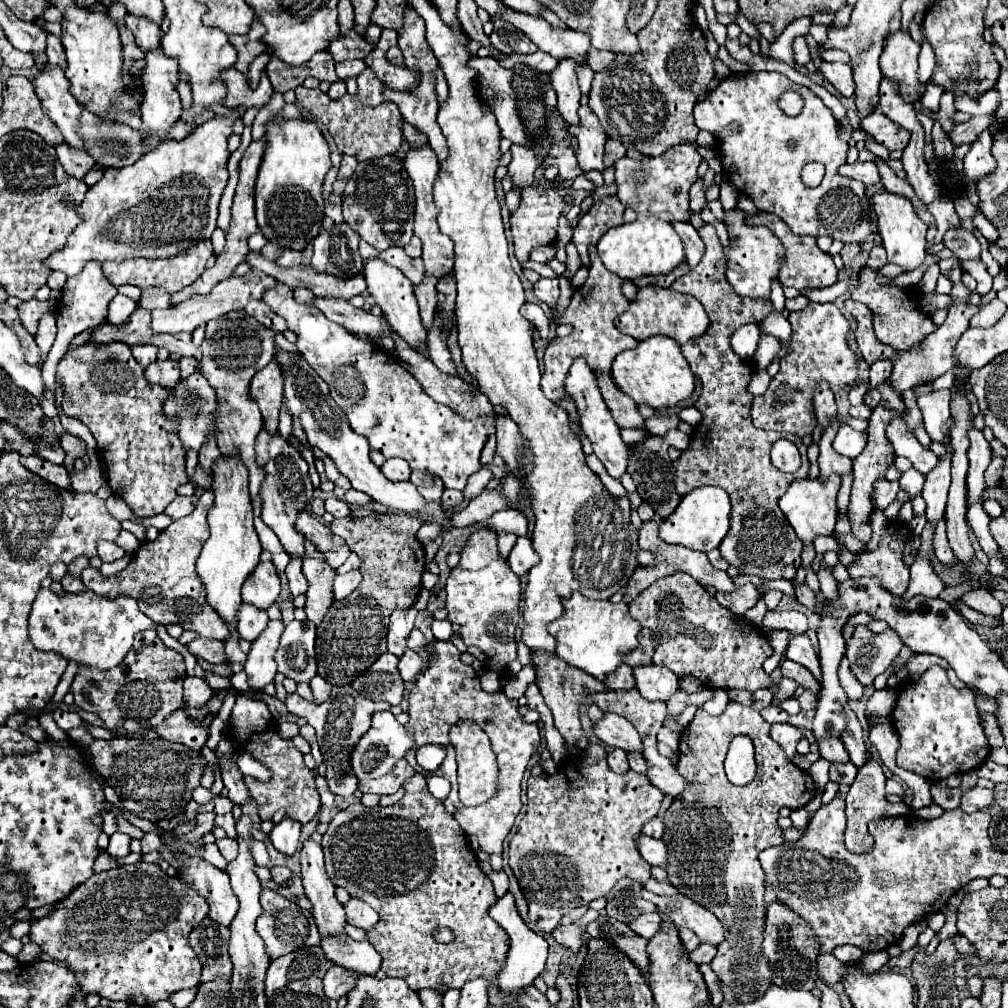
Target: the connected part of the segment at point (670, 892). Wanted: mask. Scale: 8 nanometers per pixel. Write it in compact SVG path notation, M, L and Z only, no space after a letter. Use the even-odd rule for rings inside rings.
M650 878L644 886L646 886L650 892L660 894L660 896L674 896L674 894L678 894L678 890L676 890L670 882L656 882L654 878Z

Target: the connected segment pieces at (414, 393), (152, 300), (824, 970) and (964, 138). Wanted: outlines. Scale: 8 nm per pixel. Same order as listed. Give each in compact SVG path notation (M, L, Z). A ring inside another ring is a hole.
M278 284L278 288L272 288L270 292L266 292L266 296L262 300L276 314L280 314L286 320L288 330L292 330L298 336L296 348L306 358L306 362L312 368L316 368L318 376L328 384L330 396L346 412L352 430L356 434L362 434L370 442L370 450L378 450L386 458L400 456L410 464L412 472L418 470L418 472L430 472L430 474L440 476L446 488L454 488L454 490L466 488L468 478L482 468L480 454L482 454L482 448L484 448L488 436L496 432L496 422L494 422L492 414L486 414L486 416L482 414L478 418L466 420L452 408L434 402L422 390L420 382L410 372L406 372L402 368L402 364L398 364L396 356L384 352L378 346L366 344L364 340L358 340L354 334L346 332L344 326L328 320L316 306L304 306L304 304L294 302L290 288L284 284Z
M144 288L138 306L146 310L156 310L156 308L170 308L170 298L172 294L162 290L162 288Z
M820 954L818 956L818 974L824 982L828 982L828 984L840 982L844 976L842 972L846 972L846 964L840 962L834 954Z
M994 114L972 116L968 122L962 122L962 124L956 124L954 126L954 130L950 134L950 140L954 142L954 146L966 144L966 142L974 142L982 134L982 130L990 128L994 122L996 122L996 116Z

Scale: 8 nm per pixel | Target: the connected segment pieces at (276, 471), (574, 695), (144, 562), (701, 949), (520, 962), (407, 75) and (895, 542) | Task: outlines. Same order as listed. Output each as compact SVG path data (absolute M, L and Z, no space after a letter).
M262 428L262 436L258 436L258 462L266 468L266 484L262 484L262 520L264 524L278 536L284 550L292 560L304 558L304 536L296 530L296 518L312 500L314 488L308 478L308 464L294 446L290 446L280 434L266 436Z
M532 652L532 660L538 668L536 684L544 696L546 706L554 714L554 726L562 734L566 746L576 748L578 740L584 736L584 730L580 724L580 706L590 698L590 692L608 692L610 688L604 682L594 680L594 676L586 676L586 672L578 672L578 668L570 668L564 660L558 660L556 656L550 656L550 660L542 660L542 656L538 656L538 652Z
M206 490L200 496L198 504L194 506L192 514L172 522L166 530L162 530L158 534L158 538L154 542L142 544L136 550L132 562L120 574L104 578L100 574L100 570L88 566L82 572L82 582L98 596L106 596L106 598L130 596L130 598L134 598L138 602L140 610L162 626L178 624L184 630L194 630L202 638L224 640L228 636L226 622L220 620L220 616L214 612L214 608L210 608L206 604L204 586L194 570L196 558L198 558L206 538L210 536L206 514L212 508L212 504L214 504L214 492Z
M700 944L694 952L690 952L690 960L696 962L696 964L702 964L702 962L712 962L716 954L716 948L710 946L710 944Z
M506 894L504 898L500 898L490 908L490 916L506 930L508 942L510 942L510 948L508 948L508 954L506 954L506 960L504 960L504 966L498 970L498 976L496 976L496 984L498 984L500 994L504 994L504 996L516 996L524 988L528 988L538 978L538 974L544 970L544 962L546 962L546 956L548 956L548 944L546 944L546 940L542 936L538 936L536 932L532 932L522 922L522 918L518 916L518 910L514 906L512 894Z
M392 28L382 30L378 48L374 48L374 52L370 52L370 56L364 58L364 62L376 74L376 78L380 78L380 82L386 88L394 88L400 92L414 92L414 88L420 82L420 74L405 66L392 66L386 60L386 50L392 44L396 44L396 38L398 38L398 34Z
M894 520L888 522L884 530L882 542L874 552L856 554L854 564L848 568L850 578L858 580L862 576L878 578L882 588L886 588L892 596L902 596L908 588L908 566L902 560L904 542L910 538L908 528Z

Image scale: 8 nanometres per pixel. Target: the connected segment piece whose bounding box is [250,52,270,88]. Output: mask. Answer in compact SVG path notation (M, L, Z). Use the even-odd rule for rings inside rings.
M264 52L264 54L258 56L258 60L254 60L254 64L250 66L250 86L252 86L252 88L254 88L254 84L258 84L264 68L266 68L266 64L268 64L268 60L270 60L270 52Z

